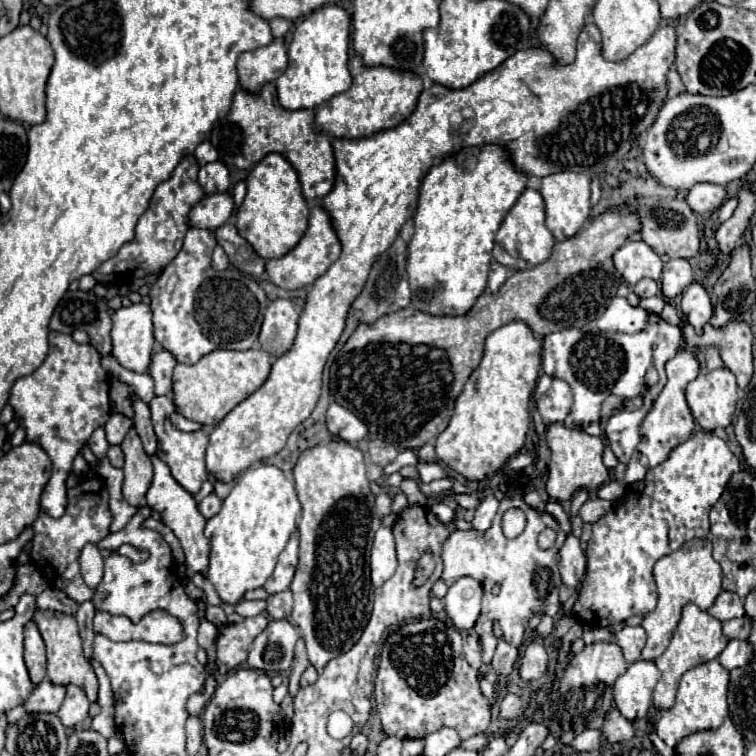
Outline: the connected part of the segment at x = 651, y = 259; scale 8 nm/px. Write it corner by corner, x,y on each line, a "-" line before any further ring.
626,241
614,253
614,265
616,265
616,271
624,277
624,281
630,287
634,287
642,277
650,277
658,281
662,273
660,257
644,241
638,241
638,243

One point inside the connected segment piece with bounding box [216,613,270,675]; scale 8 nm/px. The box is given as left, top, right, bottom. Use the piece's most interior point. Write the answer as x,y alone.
233,641

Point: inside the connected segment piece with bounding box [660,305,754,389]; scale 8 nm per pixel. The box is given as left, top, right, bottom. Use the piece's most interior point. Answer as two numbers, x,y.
735,340

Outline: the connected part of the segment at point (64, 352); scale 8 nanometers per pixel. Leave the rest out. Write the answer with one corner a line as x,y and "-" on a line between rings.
50,331
50,353
30,375
20,377
10,389
8,405
14,409
18,427
26,431
26,441
38,443
52,461
52,477
42,495
42,507
50,517
62,517
66,511
66,479
72,461
96,427
106,425
110,417
108,375
100,365
100,353
88,343
80,345
70,335

